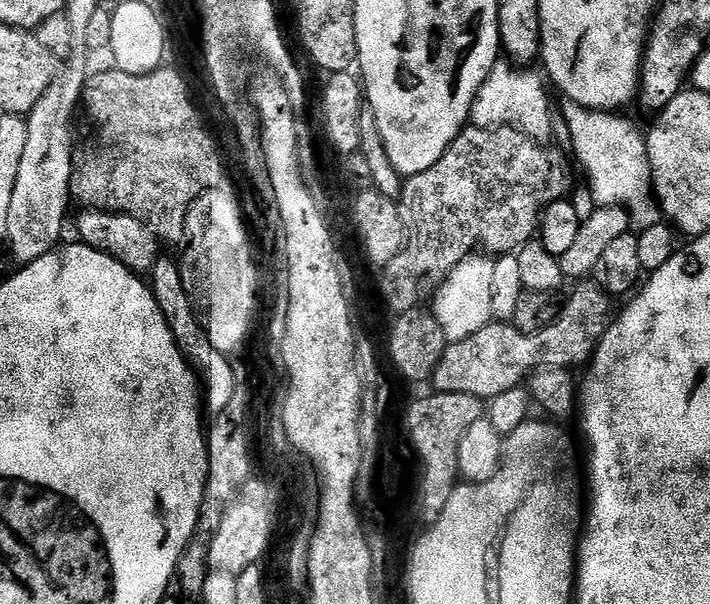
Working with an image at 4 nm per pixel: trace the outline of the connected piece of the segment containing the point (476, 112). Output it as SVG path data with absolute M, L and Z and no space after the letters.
M511 62L496 63L476 95L470 117L471 123L477 128L519 128L531 140L547 141L547 136L552 132L552 104L548 101L549 85L541 80L532 70L525 70Z

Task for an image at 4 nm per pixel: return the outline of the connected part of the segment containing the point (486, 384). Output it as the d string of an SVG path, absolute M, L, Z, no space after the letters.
M580 282L575 285L572 297L561 307L558 318L546 330L526 334L518 330L511 322L491 322L477 333L470 334L462 341L449 343L444 349L442 358L435 361L436 373L432 376L432 388L446 394L474 394L485 402L491 402L496 396L504 394L506 390L521 387L531 377L532 373L541 368L575 369L575 364L587 365L596 354L596 347L600 339L608 332L608 326L614 319L612 312L613 297L609 296L599 284L595 282Z

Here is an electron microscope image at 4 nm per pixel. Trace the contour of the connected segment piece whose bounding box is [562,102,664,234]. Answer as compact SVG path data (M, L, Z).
M571 102L565 103L565 105L562 112L564 122L570 134L576 158L586 172L593 205L599 208L626 207L629 211L629 229L636 234L663 223L662 210L653 194L651 164L643 131L640 132L630 121L620 117L623 115L594 111L592 108L582 107L580 104Z

